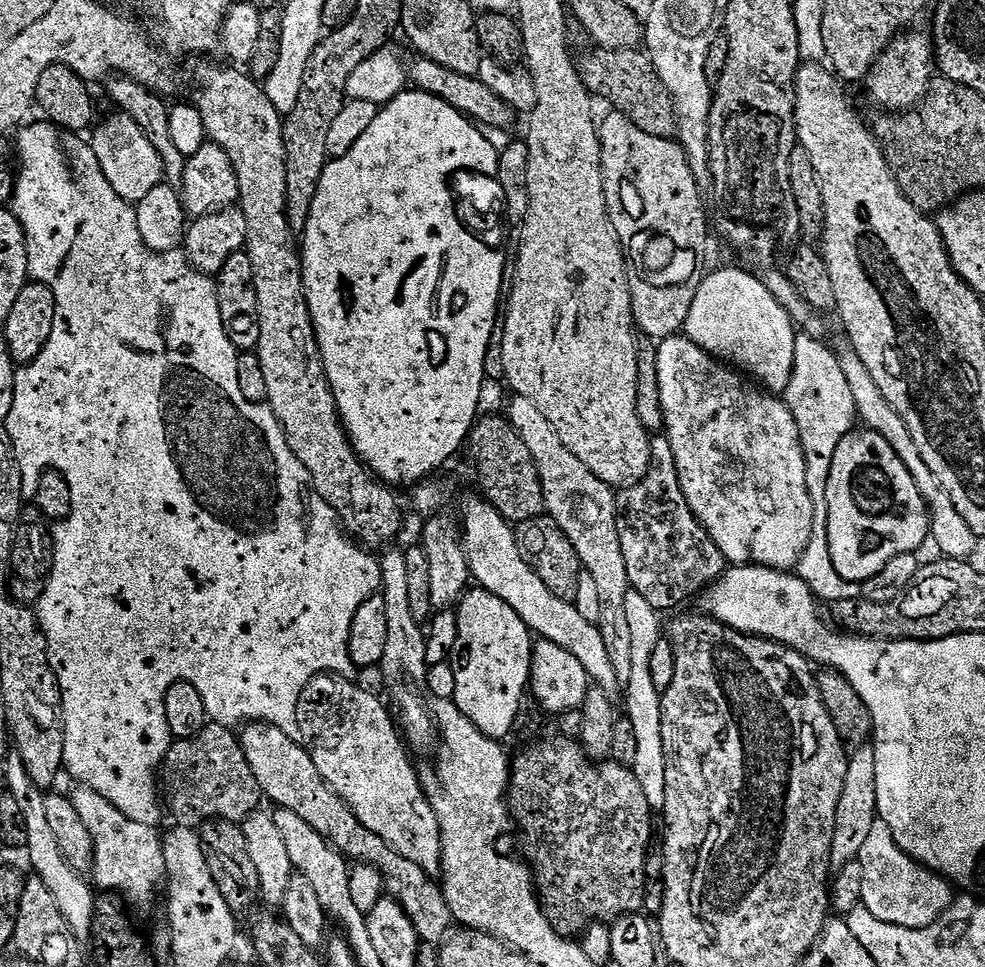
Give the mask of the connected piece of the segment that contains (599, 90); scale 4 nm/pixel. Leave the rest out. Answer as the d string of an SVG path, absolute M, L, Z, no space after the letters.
M599 46L584 52L576 60L576 69L580 71L582 82L593 97L609 100L611 107L621 112L638 130L646 130L646 134L654 134L654 138L673 139L674 113L672 95L666 90L666 82L658 78L658 70L654 70L654 62L647 51L640 48L626 50L610 50Z

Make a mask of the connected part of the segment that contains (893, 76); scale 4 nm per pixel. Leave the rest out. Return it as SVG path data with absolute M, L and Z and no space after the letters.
M920 32L897 35L896 39L876 57L876 65L868 71L866 85L880 110L899 114L915 109L924 100L934 79L934 49L932 41Z

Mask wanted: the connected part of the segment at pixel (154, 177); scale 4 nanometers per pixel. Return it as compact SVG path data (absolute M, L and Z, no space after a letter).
M123 114L115 115L95 125L91 133L93 136L90 147L102 174L106 174L106 182L114 186L114 194L135 206L142 198L146 198L146 194L150 194L150 190L154 190L154 186L158 186L165 179L164 163L158 150L150 146L150 138L146 138L138 122L134 122L134 118Z

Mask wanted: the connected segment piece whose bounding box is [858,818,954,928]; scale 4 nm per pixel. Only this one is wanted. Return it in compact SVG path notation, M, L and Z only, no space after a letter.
M878 818L874 826L870 826L858 859L862 866L862 906L870 910L874 918L882 918L882 922L925 928L952 905L954 888L949 880L907 856L894 840L890 826Z

